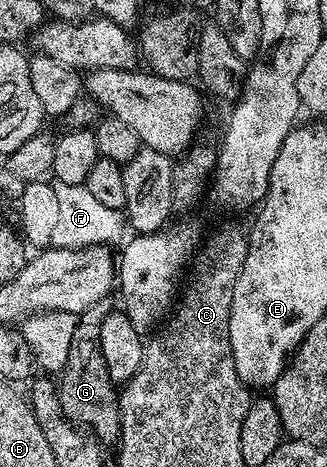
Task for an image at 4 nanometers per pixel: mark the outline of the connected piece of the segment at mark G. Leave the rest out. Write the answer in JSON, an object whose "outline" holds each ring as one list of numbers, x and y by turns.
{"outline":[[107,299,99,300,94,302,94,306,79,313,74,338,70,342,70,358,63,372,59,373,58,387,65,420,70,420,77,426,87,426,91,435,101,444,112,446,120,438,120,398,117,385,113,384,106,370,106,358,102,358,100,349,100,327,108,317,108,303]]}

